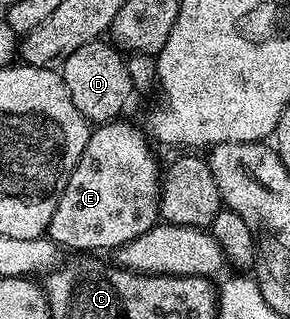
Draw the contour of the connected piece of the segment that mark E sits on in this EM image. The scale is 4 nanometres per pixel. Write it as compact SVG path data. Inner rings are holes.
M110 122L94 127L89 134L89 141L83 150L83 154L79 158L79 162L75 166L75 170L71 174L71 178L67 178L67 186L63 190L63 194L59 198L59 202L55 206L55 214L51 214L51 222L49 223L48 239L54 240L62 249L78 248L81 252L97 252L100 248L110 248L116 250L131 242L135 238L139 238L143 233L154 228L159 220L159 197L161 194L161 186L159 183L159 168L157 172L157 164L153 161L153 156L149 153L150 141L139 136L129 125L121 124L122 122Z

